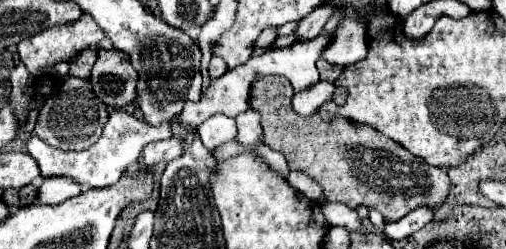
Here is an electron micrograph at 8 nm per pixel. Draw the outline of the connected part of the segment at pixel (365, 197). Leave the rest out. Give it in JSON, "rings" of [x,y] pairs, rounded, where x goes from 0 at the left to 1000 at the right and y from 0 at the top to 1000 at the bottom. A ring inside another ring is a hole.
{"rings":[[[555,305],[512,313],[500,337],[500,434],[516,450],[524,578],[563,618],[575,683],[611,691],[650,811],[678,811],[690,835],[717,819],[749,843],[765,884],[789,884],[828,827],[868,835],[879,811],[891,755],[883,691],[844,667],[773,554],[729,522],[729,506],[698,506],[698,490],[682,490],[682,474],[662,474],[662,490],[642,498],[630,458],[595,474],[579,458],[571,426],[575,386],[575,329]]]}

